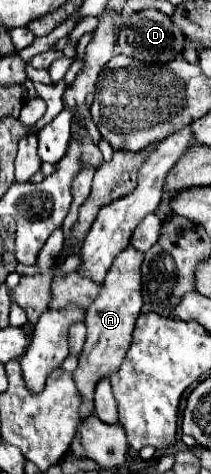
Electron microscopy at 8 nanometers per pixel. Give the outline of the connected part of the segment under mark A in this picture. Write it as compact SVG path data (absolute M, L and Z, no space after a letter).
M127 246L109 268L103 282L103 290L99 292L95 302L87 308L87 320L85 320L87 340L79 358L79 366L73 372L75 384L83 396L83 406L81 406L83 418L91 414L95 384L101 378L111 376L113 372L119 370L119 364L123 362L131 346L131 334L133 334L135 320L141 314L141 304L143 304L141 302L141 262L143 262L143 254L137 252L133 246Z

